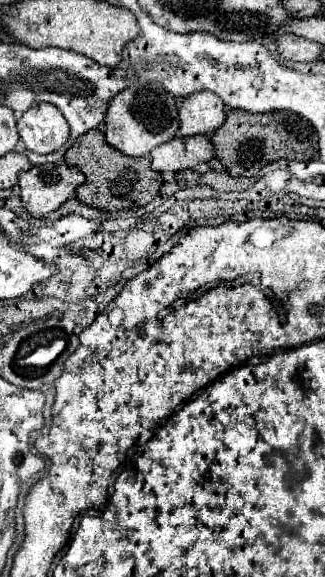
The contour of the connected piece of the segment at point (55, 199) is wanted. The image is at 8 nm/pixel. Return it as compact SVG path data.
M66 164L32 166L18 178L22 204L34 218L48 216L52 210L72 198L76 186L82 182L84 174Z

